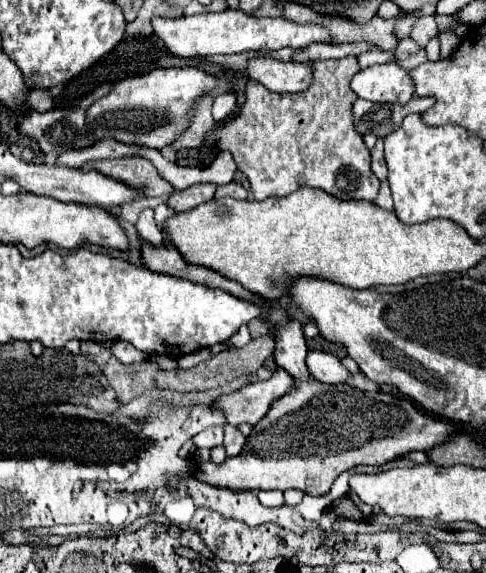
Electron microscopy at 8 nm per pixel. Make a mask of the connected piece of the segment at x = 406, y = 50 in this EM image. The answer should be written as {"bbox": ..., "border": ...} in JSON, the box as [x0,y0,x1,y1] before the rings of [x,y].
{"bbox":[395,38,421,58],"border":[[[403,38],[403,40],[397,44],[397,48],[395,48],[395,56],[397,56],[397,58],[409,58],[409,56],[417,54],[419,50],[421,50],[421,46],[415,44],[411,38]]]}

